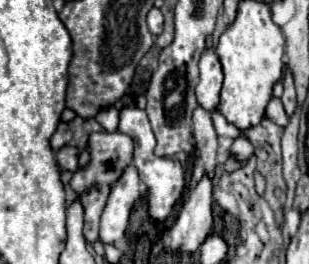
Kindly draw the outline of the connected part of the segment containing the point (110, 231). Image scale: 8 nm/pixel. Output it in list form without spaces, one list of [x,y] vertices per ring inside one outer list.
[[[128,166],[128,172],[124,172],[124,176],[112,186],[108,204],[102,214],[100,240],[104,244],[112,244],[112,242],[124,238],[134,204],[145,193],[146,188],[138,178],[136,168]]]

